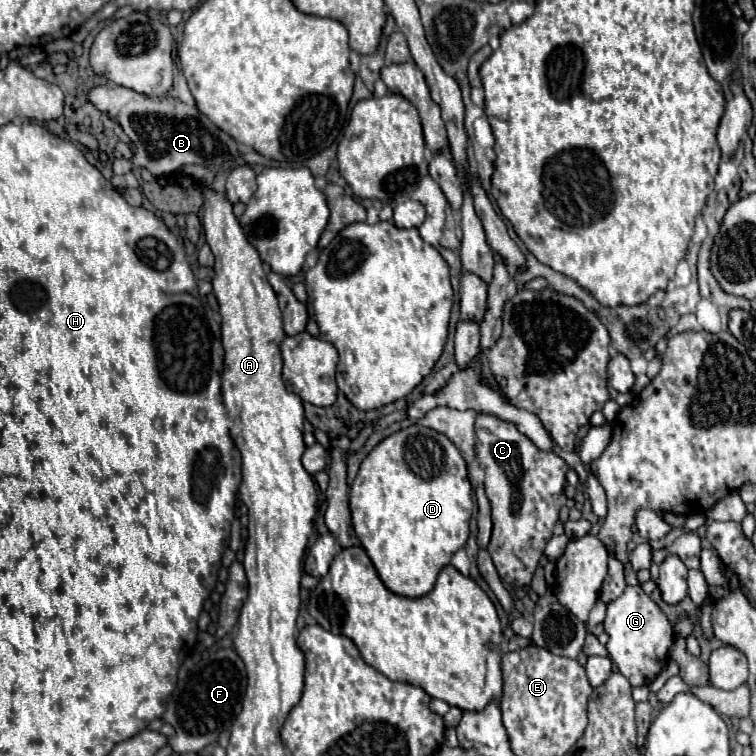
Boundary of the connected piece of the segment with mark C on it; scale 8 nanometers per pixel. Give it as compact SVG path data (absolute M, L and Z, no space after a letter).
M480 414L476 418L476 456L478 456L478 464L486 472L484 488L492 504L494 526L492 526L492 540L488 544L488 552L504 582L518 586L518 588L528 586L544 554L544 546L552 538L552 528L558 520L558 512L566 504L564 482L566 482L568 466L556 454L538 450L522 432L518 432L514 424L502 422L500 418L486 416L486 414Z

